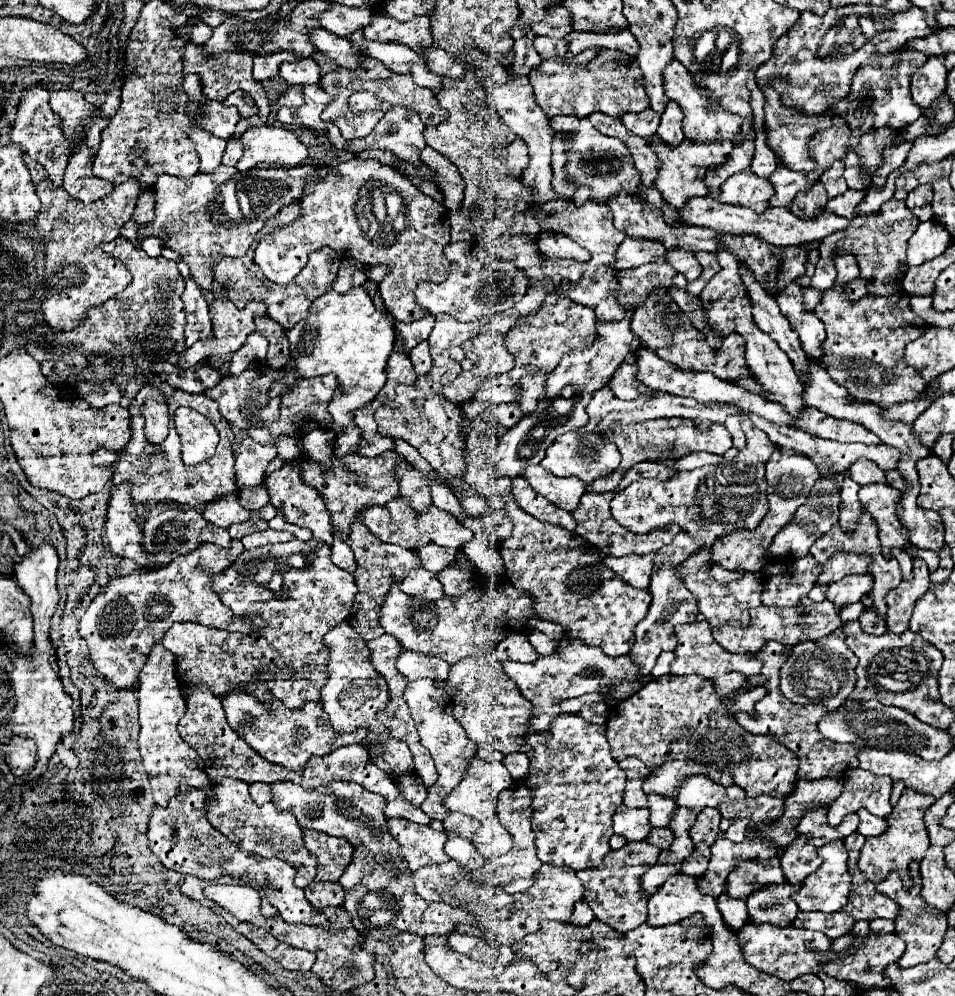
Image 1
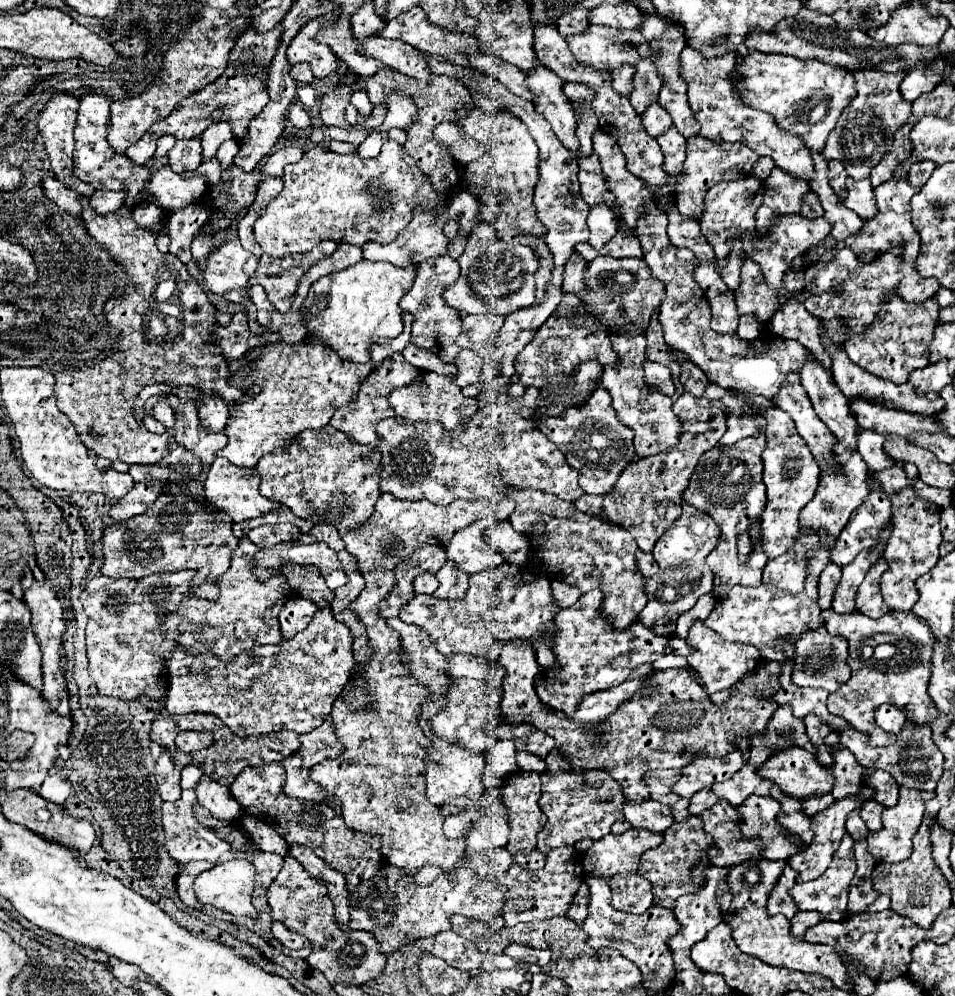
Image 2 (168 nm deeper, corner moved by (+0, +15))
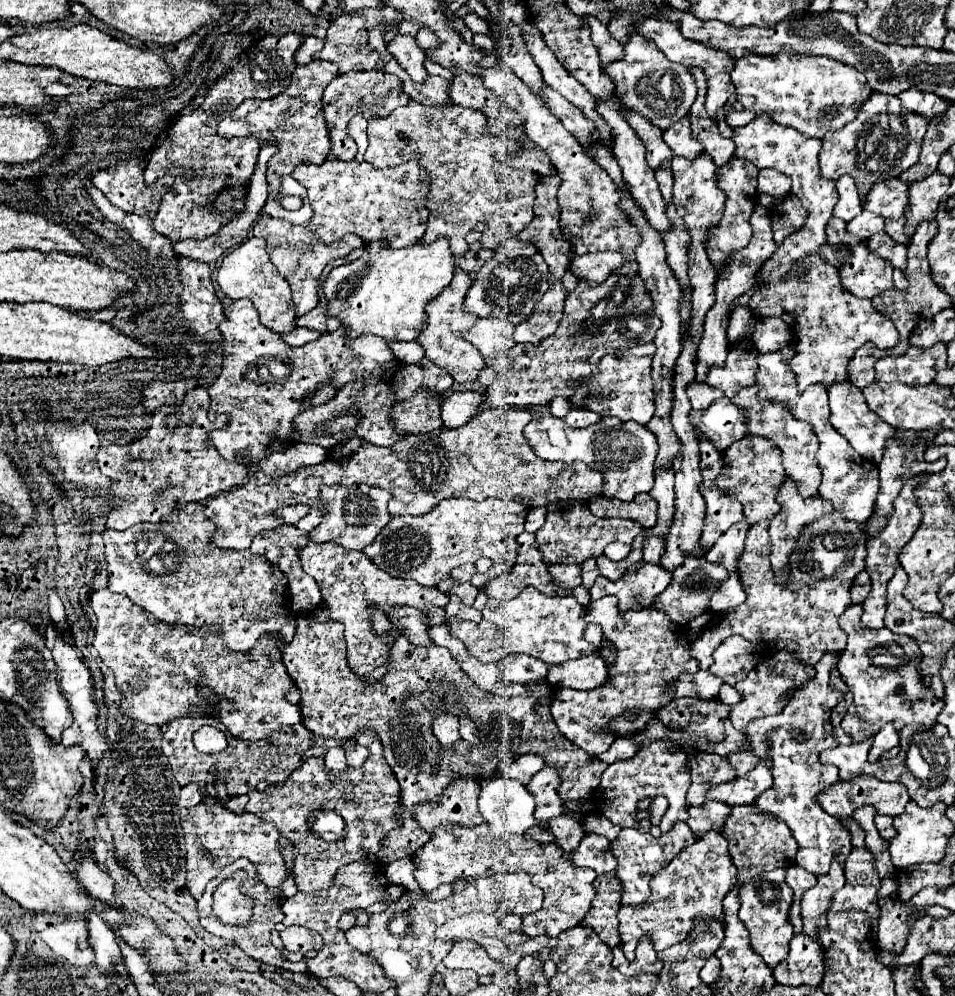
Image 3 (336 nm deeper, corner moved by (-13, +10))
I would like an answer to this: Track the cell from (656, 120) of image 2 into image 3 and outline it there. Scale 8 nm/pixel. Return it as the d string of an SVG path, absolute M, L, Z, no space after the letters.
M688 116L678 120L668 130L664 130L664 142L674 150L674 154L684 156L684 158L696 158L698 154L704 152L702 146L698 146L698 142L690 136L690 118Z

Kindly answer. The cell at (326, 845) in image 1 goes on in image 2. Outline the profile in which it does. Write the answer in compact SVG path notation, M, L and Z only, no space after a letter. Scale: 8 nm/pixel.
M269 763L261 767L243 769L231 783L231 795L253 817L265 819L289 845L309 847L325 865L343 873L349 887L357 887L361 881L371 879L379 871L381 863L381 837L373 837L361 831L349 831L343 817L327 803L291 799L283 793L285 769L281 763Z

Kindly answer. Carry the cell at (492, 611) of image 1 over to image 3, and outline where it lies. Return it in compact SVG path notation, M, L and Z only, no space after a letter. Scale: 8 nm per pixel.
M526 586L512 600L489 598L478 624L450 618L446 626L466 644L470 656L482 662L498 662L508 654L528 654L546 664L558 664L600 650L602 628L584 622L582 614L586 614L586 606L580 606L574 596L548 596L534 586Z

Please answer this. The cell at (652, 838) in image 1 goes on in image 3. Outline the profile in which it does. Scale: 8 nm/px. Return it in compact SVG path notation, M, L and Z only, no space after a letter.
M710 830L694 844L686 846L666 868L654 874L652 878L652 896L642 906L628 906L618 910L620 920L620 938L624 942L624 954L628 960L634 958L634 948L638 946L644 934L650 934L656 950L666 950L672 944L682 942L686 934L694 928L694 916L700 918L722 918L722 898L734 886L736 866L728 852L726 838Z

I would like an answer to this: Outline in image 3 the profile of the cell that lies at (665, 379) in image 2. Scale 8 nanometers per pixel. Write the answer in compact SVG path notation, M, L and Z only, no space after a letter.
M690 382L686 386L686 394L688 394L694 410L706 410L706 406L710 406L714 400L724 396L720 390L710 388L708 384L702 384L702 382Z

